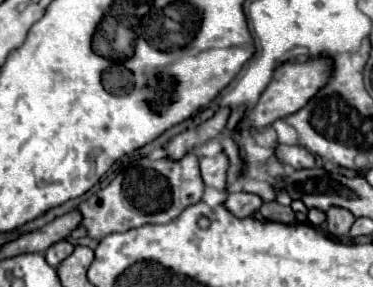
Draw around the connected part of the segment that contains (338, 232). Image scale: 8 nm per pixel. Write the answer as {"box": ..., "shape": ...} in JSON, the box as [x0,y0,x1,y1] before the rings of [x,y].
{"box":[325,206,355,242],"shape":[[[333,206],[333,208],[327,210],[325,230],[327,230],[329,236],[347,242],[347,234],[349,234],[349,228],[353,226],[353,222],[355,222],[355,216],[349,214],[349,210]]]}

